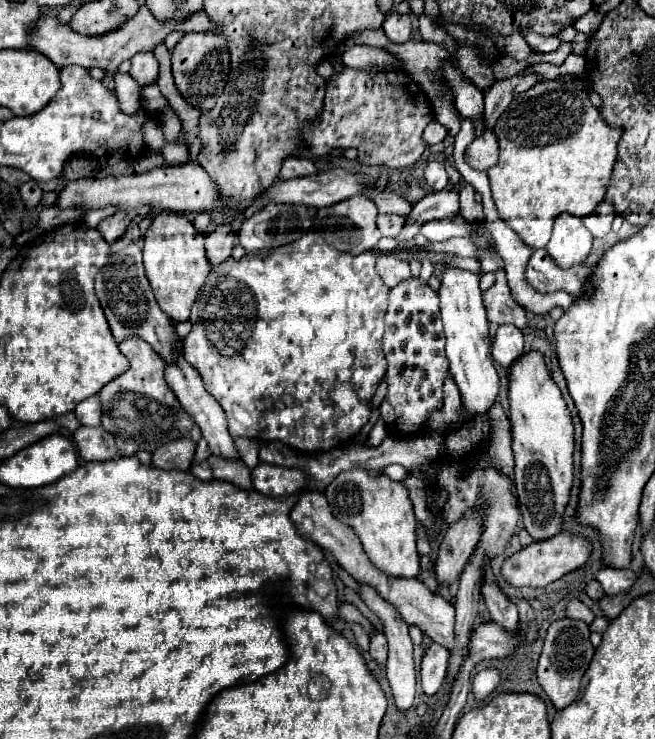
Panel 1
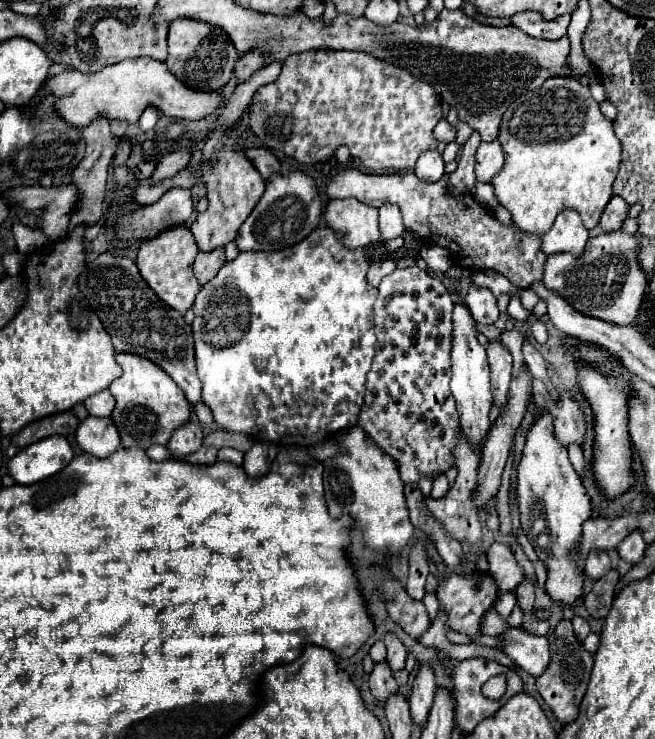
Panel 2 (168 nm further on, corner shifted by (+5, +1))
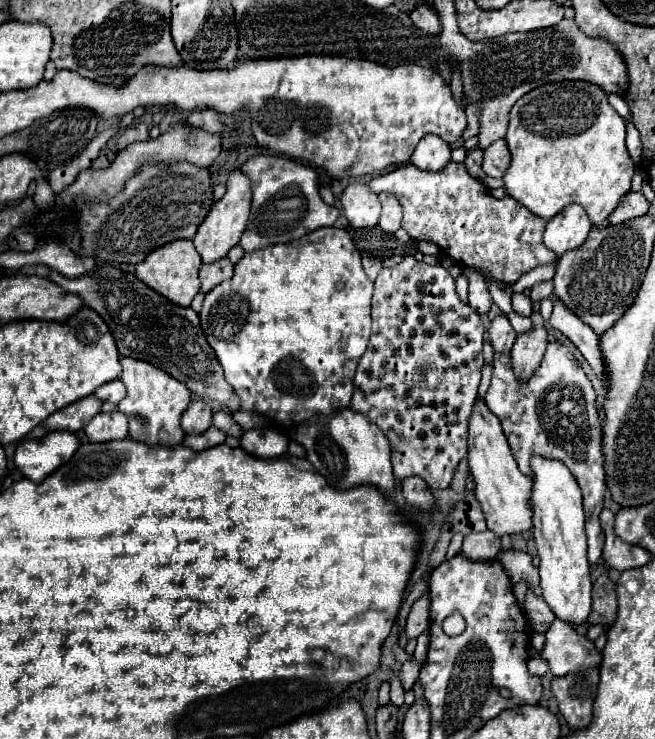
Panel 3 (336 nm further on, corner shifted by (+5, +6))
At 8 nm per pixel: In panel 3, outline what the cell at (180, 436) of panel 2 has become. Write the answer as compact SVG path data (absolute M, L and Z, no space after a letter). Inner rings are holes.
M203 399L191 401L187 411L181 417L181 427L183 431L189 433L201 433L211 427L211 405Z

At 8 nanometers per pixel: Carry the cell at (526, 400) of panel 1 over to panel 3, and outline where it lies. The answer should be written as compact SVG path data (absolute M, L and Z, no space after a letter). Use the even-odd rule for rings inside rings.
M543 457L531 459L533 465L533 539L539 549L539 575L543 599L555 613L555 617L581 625L591 613L591 575L587 563L585 541L585 513L579 485L571 471L559 461L547 461Z

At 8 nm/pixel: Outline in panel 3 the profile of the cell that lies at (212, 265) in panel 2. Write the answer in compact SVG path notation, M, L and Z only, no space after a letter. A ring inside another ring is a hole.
M223 257L219 263L213 263L213 265L201 265L201 271L199 271L201 291L209 293L213 287L231 279L231 275L233 275L233 263L227 257Z

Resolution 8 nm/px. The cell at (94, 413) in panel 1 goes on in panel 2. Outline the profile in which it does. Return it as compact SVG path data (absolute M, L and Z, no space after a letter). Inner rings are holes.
M109 390L93 394L83 404L85 404L89 416L95 416L95 418L109 418L111 412L113 412L113 408L115 408L115 400L113 400L113 396L111 396Z

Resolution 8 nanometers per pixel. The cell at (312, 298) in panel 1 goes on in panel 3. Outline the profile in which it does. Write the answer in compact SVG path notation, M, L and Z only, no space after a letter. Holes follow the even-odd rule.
M323 227L309 231L303 235L303 239L285 243L285 245L271 245L263 247L251 253L245 253L245 257L235 265L235 275L227 281L215 287L205 295L203 309L199 313L201 317L201 327L203 333L207 335L207 341L211 343L221 367L225 369L227 381L235 387L235 393L241 399L241 409L243 411L253 411L267 415L269 419L277 421L285 431L295 429L301 421L313 417L313 415L327 415L339 411L339 407L349 407L351 395L353 395L353 377L355 377L355 367L363 353L367 351L367 339L371 335L371 317L369 317L369 305L371 305L371 293L373 293L373 283L365 275L361 267L361 255L355 249L351 235L345 229L335 229L335 227Z

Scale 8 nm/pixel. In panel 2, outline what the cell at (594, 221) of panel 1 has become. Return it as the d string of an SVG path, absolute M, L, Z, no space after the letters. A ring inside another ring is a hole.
M613 196L613 198L609 200L609 204L605 206L601 218L599 218L599 228L601 228L603 232L615 232L615 230L619 230L621 222L623 222L625 216L627 216L627 208L629 208L629 204L627 204L623 198Z

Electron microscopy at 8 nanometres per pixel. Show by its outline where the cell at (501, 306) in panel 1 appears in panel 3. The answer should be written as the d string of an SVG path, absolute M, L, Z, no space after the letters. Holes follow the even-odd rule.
M471 273L469 275L469 305L475 311L479 311L479 315L485 315L485 313L489 313L491 303L493 303L493 299L491 299L491 295L487 291L485 279L481 275L477 275L477 273Z

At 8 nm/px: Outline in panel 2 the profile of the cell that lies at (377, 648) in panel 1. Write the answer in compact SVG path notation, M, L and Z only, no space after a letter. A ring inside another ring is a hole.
M387 660L375 662L375 668L369 674L369 686L371 686L371 694L381 702L385 702L387 696L395 692L395 688L399 688Z

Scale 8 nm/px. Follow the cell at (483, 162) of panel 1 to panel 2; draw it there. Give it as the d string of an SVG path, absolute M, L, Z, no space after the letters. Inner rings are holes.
M497 140L481 142L475 154L475 176L479 182L491 182L491 178L503 168L503 154Z

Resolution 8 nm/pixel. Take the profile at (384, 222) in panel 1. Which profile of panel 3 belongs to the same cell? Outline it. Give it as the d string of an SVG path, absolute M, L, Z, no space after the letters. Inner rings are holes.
M381 193L379 195L379 201L383 205L381 219L379 219L379 227L383 231L387 231L387 233L395 233L401 227L401 217L403 217L401 205L399 205L397 197L391 195L391 193Z

